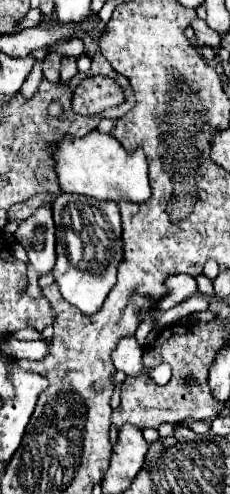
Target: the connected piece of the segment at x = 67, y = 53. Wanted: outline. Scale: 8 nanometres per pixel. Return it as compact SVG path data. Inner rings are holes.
M72 37L72 39L64 41L64 43L56 43L48 51L58 51L64 57L76 57L76 59L82 57L82 55L86 55L86 47L84 47L84 43L82 43L80 37Z

